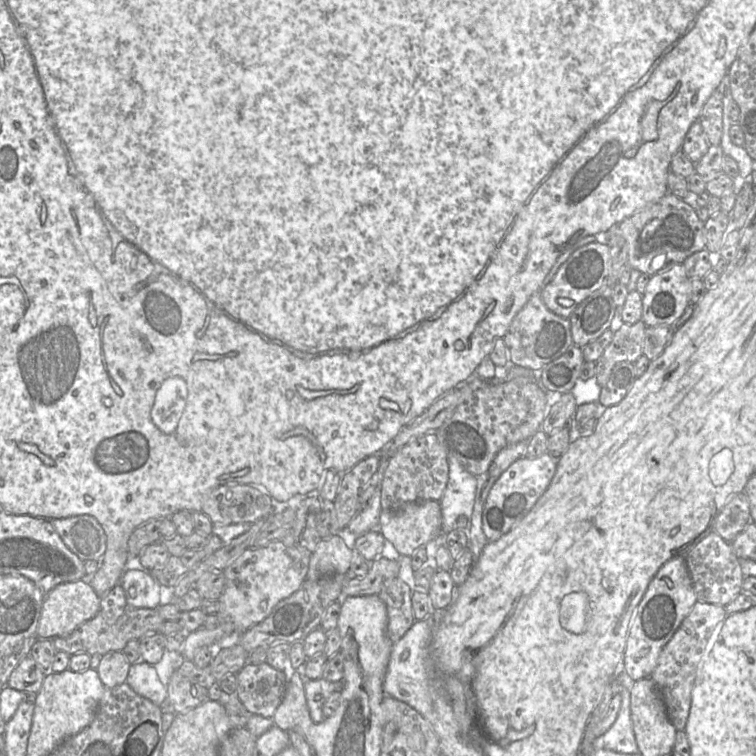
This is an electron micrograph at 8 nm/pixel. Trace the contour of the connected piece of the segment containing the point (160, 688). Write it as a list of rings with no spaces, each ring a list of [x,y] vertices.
[[[144,661],[131,664],[125,682],[136,694],[157,706],[167,697],[167,687],[159,680],[155,667]]]

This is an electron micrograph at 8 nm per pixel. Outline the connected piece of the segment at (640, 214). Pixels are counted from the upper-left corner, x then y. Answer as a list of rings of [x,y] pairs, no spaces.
[[[671,192],[624,219],[617,228],[627,246],[628,266],[649,276],[661,272],[651,266],[658,255],[666,256],[667,267],[681,264],[692,254],[705,249],[704,222],[688,202]]]

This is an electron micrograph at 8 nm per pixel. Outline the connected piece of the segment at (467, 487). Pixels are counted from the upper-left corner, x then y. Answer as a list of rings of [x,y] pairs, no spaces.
[[[448,455],[449,480],[440,499],[442,533],[444,536],[455,529],[459,516],[472,517],[478,479],[468,472],[452,455]]]

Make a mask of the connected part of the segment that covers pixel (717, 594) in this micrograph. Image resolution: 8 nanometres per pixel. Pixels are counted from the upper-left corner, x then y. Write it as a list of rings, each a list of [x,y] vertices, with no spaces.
[[[712,531],[685,555],[693,587],[700,602],[728,605],[742,591],[744,574],[730,542]]]

